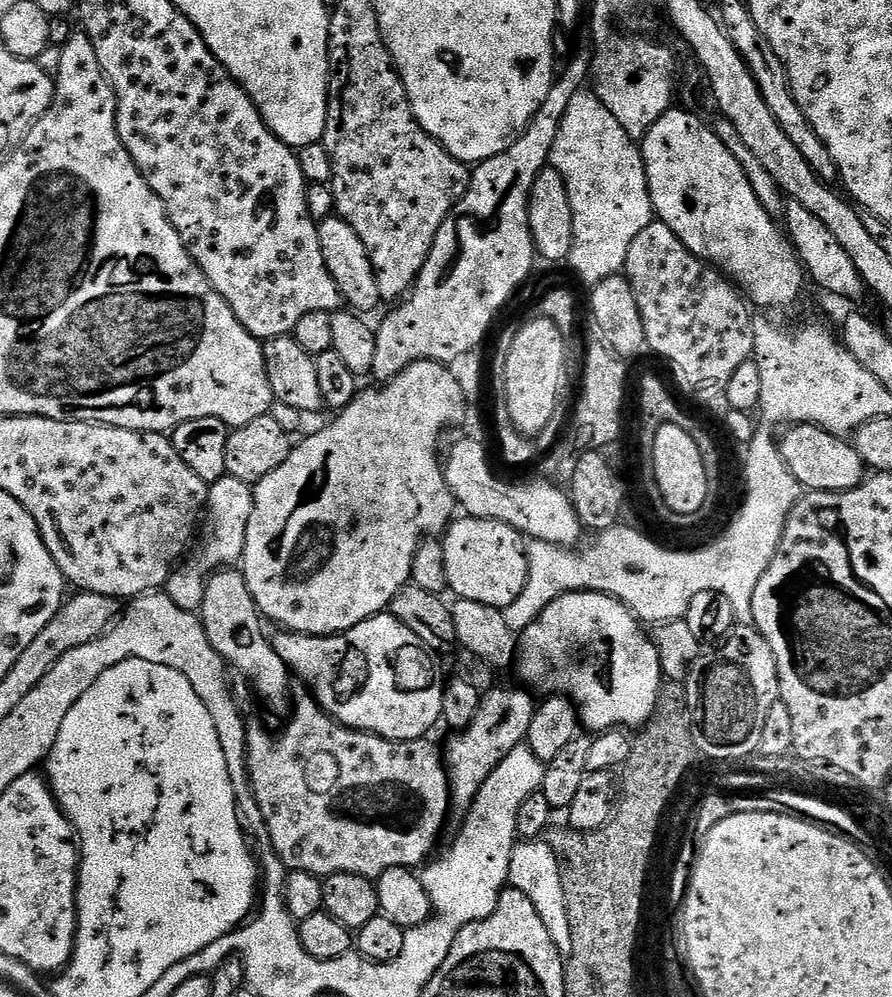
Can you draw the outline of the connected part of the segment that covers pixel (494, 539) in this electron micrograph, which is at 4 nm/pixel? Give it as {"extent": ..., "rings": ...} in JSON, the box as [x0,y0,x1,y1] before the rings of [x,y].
{"extent":[442,515,528,610],"rings":[[[465,515],[464,520],[460,519],[453,519],[442,540],[444,557],[446,558],[448,588],[450,592],[453,592],[453,597],[470,602],[482,602],[486,606],[494,606],[503,610],[516,601],[518,594],[522,594],[528,581],[528,549],[525,537],[510,525],[497,520],[483,520],[470,515]]]}

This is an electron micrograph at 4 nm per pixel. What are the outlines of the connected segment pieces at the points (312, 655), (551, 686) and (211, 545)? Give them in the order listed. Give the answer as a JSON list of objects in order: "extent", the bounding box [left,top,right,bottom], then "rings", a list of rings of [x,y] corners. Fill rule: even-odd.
[{"extent":[271,614,445,741],"rings":[[[391,614],[371,616],[336,636],[302,636],[287,630],[277,633],[271,637],[271,642],[278,658],[282,658],[289,670],[312,687],[309,688],[311,695],[339,724],[357,728],[360,732],[372,732],[387,740],[410,741],[427,737],[428,731],[436,723],[441,723],[445,677],[436,673],[433,653],[424,647],[418,634],[414,634],[414,630],[406,630],[406,626]]]},{"extent":[514,592,666,734],"rings":[[[565,592],[542,610],[539,620],[519,633],[514,672],[520,675],[519,683],[533,693],[569,697],[579,711],[581,725],[592,734],[640,730],[656,714],[660,690],[666,680],[653,637],[644,631],[645,625],[618,598],[601,592]],[[584,656],[604,656],[604,680],[595,662]]]},{"extent":[166,475,254,613],"rings":[[[225,475],[221,480],[216,480],[208,490],[208,507],[206,509],[206,523],[202,528],[200,540],[200,552],[193,551],[173,571],[169,578],[166,591],[168,597],[187,612],[199,613],[202,606],[202,598],[206,598],[206,586],[210,570],[219,569],[221,566],[232,566],[244,555],[244,543],[246,542],[246,526],[250,522],[250,514],[254,506],[252,497],[253,489],[244,484],[238,478]]]}]

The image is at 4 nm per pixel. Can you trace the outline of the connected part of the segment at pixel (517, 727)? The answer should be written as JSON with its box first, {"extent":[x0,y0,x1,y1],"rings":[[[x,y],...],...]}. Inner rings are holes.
{"extent":[442,687,538,810],"rings":[[[523,687],[516,688],[496,688],[493,692],[485,691],[480,697],[480,708],[477,711],[473,722],[468,728],[459,729],[448,740],[448,745],[443,745],[442,755],[444,757],[444,768],[448,771],[448,790],[450,793],[450,804],[453,809],[462,808],[468,810],[476,800],[476,795],[482,790],[486,778],[504,761],[519,744],[525,743],[528,739],[530,722],[534,722],[538,704],[531,691]]]}

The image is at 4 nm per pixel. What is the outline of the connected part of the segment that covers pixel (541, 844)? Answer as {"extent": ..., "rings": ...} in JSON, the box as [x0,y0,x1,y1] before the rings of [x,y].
{"extent":[508,839,573,958],"rings":[[[525,839],[517,843],[510,858],[510,874],[508,882],[511,887],[522,890],[530,902],[534,902],[534,910],[538,910],[538,918],[542,918],[542,926],[550,930],[550,938],[560,955],[567,958],[573,949],[570,936],[570,921],[566,910],[566,896],[562,888],[562,874],[559,873],[558,858],[554,850],[543,839]]]}

